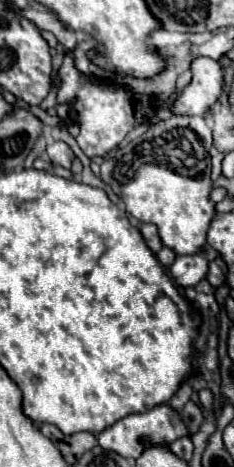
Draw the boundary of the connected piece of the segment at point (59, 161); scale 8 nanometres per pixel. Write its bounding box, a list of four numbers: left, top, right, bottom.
[46,141,76,169]

